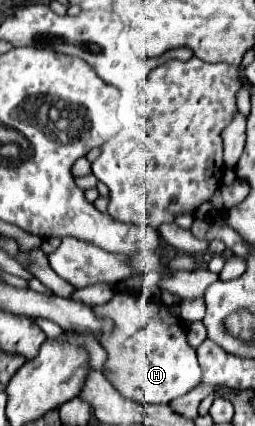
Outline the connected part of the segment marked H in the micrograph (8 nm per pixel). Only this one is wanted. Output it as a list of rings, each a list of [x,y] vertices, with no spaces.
[[[117,291],[111,301],[95,305],[93,311],[99,319],[113,321],[113,329],[97,341],[107,351],[103,375],[123,397],[143,405],[167,405],[199,385],[201,369],[195,361],[195,349],[185,339],[183,321],[171,315],[163,303],[149,301],[149,309],[141,309],[135,293]]]

